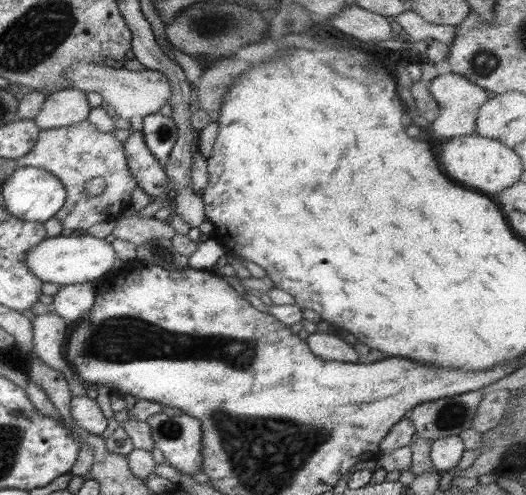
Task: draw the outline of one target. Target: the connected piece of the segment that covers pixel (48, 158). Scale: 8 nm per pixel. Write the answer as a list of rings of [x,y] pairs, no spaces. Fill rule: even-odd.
[[[86,120],[62,128],[39,129],[37,141],[33,144],[32,149],[26,155],[16,160],[16,163],[20,167],[42,168],[56,176],[62,183],[66,198],[64,204],[62,204],[62,208],[53,217],[62,223],[62,229],[64,228],[64,230],[74,230],[76,228],[86,230],[99,222],[114,222],[126,210],[131,208],[130,193],[137,184],[128,170],[123,142],[116,140],[113,131],[100,132]],[[92,177],[102,177],[104,179],[104,190],[98,196],[88,196],[84,192],[84,183]]]

